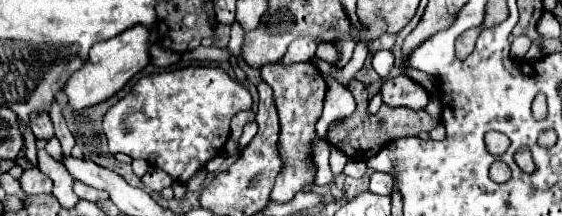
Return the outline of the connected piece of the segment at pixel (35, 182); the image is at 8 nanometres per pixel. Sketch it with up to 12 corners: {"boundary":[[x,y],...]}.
{"boundary":[[30,167],[20,177],[26,195],[52,191],[52,179]]}

